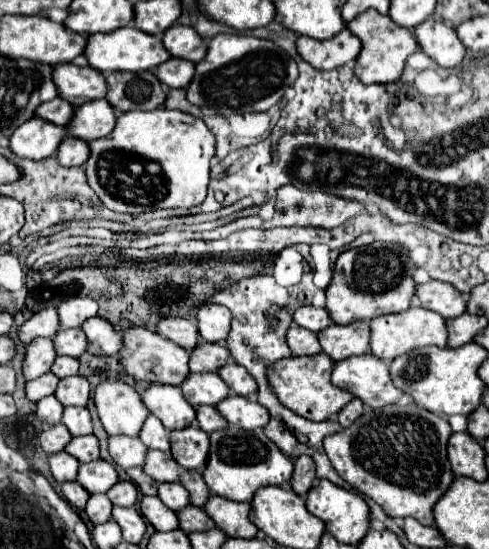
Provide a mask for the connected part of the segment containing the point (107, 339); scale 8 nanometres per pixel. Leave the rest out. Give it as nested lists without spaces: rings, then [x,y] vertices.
[[[94,316],[82,324],[88,336],[88,350],[96,356],[118,356],[124,348],[124,336],[108,320]]]

